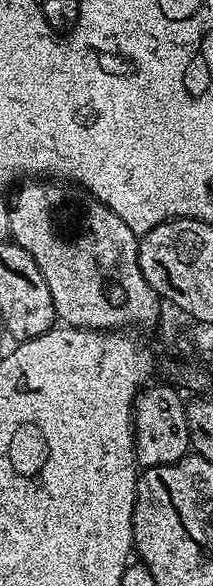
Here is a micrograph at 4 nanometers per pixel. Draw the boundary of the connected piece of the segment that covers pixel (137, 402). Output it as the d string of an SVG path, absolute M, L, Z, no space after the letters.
M173 384L154 385L143 388L134 398L134 460L142 469L157 465L176 463L191 452L188 439L188 419L186 401L183 394Z

